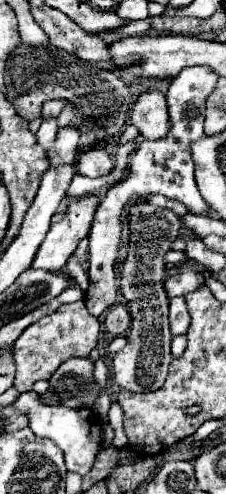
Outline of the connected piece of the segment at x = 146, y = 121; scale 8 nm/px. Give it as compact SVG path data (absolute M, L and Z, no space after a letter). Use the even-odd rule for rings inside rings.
M157 90L143 92L129 108L131 124L143 138L161 138L169 130L169 116L165 110L165 96Z

